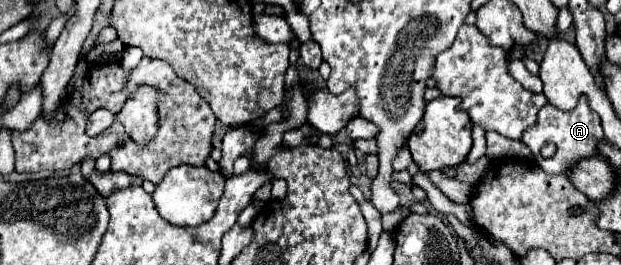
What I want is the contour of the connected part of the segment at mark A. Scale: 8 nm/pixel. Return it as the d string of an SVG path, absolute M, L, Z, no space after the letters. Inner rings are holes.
M582 95L578 105L570 111L558 111L554 105L546 105L540 109L538 113L538 123L534 127L530 127L524 135L522 135L522 143L532 151L534 161L550 175L568 175L568 171L572 171L572 167L584 159L584 157L592 157L592 155L600 155L598 145L600 145L600 137L602 137L602 127L600 127L600 117L590 109L588 99ZM546 143L554 143L556 145L556 153L550 159L544 159L540 155L542 145Z

